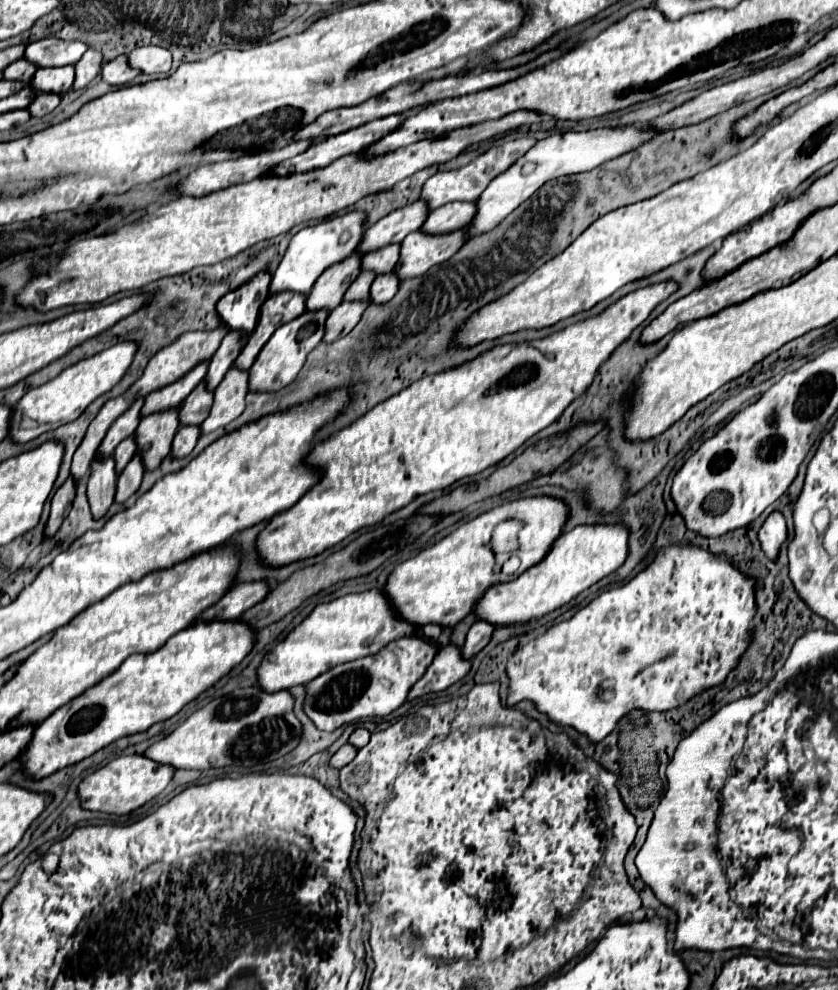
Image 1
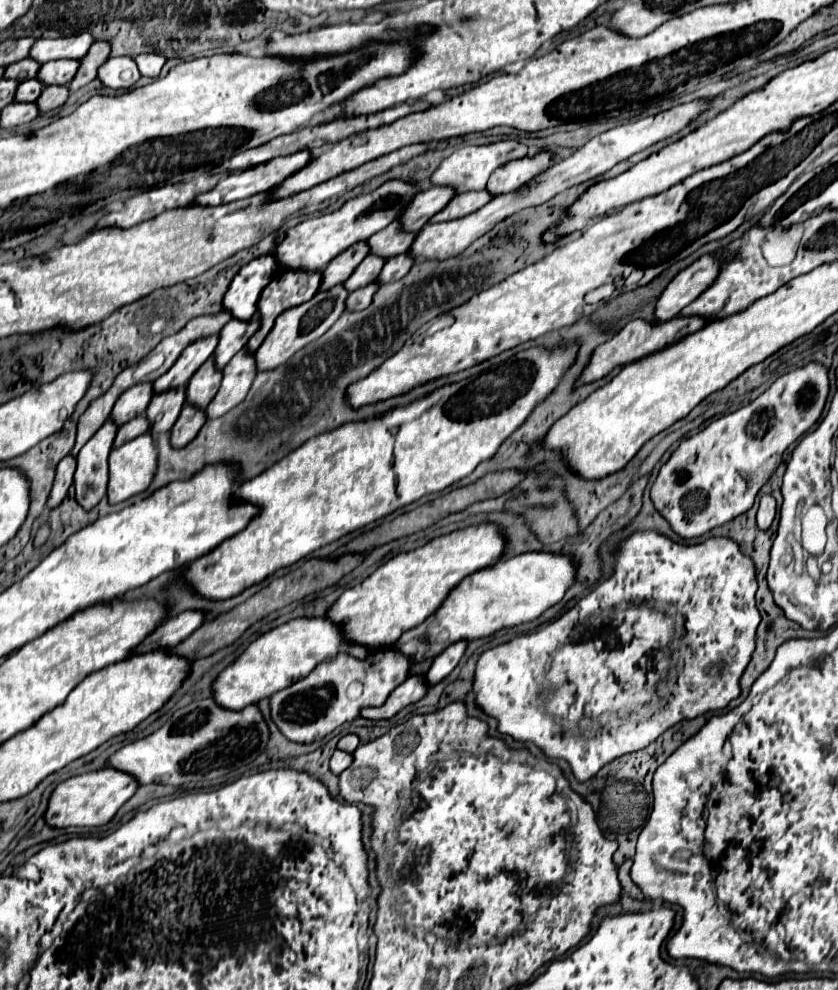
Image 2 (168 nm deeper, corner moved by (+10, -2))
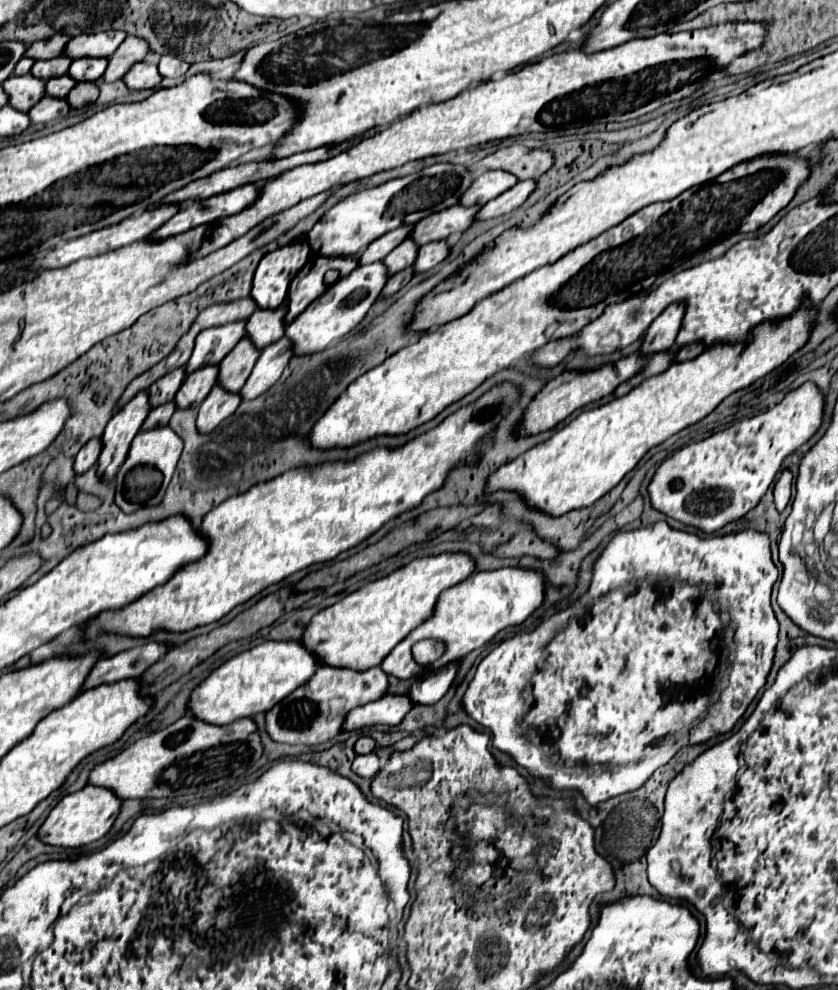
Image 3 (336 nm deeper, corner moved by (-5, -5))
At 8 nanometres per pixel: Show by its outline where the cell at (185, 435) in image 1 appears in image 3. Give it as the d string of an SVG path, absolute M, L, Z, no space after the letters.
M213 386L209 396L199 406L197 426L201 434L209 434L215 426L219 426L227 416L231 416L241 404L239 394L231 394L221 386Z

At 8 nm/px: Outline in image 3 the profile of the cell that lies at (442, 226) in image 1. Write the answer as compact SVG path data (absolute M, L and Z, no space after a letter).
M535 180L517 182L511 190L499 194L499 198L493 198L485 206L481 206L479 218L475 218L475 220L489 220L489 218L497 218L497 216L509 214L513 208L521 206L527 200L527 196L533 192L533 188L535 188Z

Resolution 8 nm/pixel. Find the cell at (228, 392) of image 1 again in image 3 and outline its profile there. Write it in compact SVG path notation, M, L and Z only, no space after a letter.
M281 338L263 348L251 376L247 378L245 386L239 392L241 400L253 400L259 394L267 392L279 380L289 358L291 358L291 342L287 338Z

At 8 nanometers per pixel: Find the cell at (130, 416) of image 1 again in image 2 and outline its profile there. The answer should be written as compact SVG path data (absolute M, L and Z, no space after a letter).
M138 383L138 385L126 389L118 397L118 401L116 401L114 409L112 409L114 421L118 425L122 425L124 421L136 417L138 413L144 413L146 407L148 407L148 403L150 403L150 399L152 399L152 395L154 395L152 383Z

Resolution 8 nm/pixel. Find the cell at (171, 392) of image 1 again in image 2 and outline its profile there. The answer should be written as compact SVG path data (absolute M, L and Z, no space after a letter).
M210 335L204 339L196 339L194 343L190 343L182 355L176 359L176 363L160 377L154 381L154 391L166 391L170 387L180 387L186 385L190 381L190 377L194 375L194 371L214 353L218 345L218 335Z

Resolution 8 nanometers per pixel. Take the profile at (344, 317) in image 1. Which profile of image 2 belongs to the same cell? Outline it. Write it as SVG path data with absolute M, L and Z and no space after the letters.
M372 281L372 283L368 283L368 285L364 285L364 287L356 289L356 291L352 291L350 297L348 297L348 307L346 309L348 311L362 311L362 309L366 309L372 303L372 297L378 291L378 287L380 287L380 283Z

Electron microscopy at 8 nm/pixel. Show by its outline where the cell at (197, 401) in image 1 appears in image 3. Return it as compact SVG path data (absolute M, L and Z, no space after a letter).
M243 338L219 364L219 378L217 384L223 386L227 392L239 392L245 384L245 380L249 378L257 358L259 358L259 350L247 340Z

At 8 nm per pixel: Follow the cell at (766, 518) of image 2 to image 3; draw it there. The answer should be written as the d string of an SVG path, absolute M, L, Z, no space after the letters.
M785 470L781 474L781 478L775 484L773 494L775 494L775 506L777 506L777 510L783 512L787 508L787 504L789 504L789 498L791 498L791 472L789 470Z

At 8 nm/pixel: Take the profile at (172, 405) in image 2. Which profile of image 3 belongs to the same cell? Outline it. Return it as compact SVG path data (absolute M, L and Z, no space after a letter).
M205 366L189 374L181 384L179 392L175 394L177 408L195 408L197 404L201 404L211 392L211 388L217 384L217 372L217 366Z

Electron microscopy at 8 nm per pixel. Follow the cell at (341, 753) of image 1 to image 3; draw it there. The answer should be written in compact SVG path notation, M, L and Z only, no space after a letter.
M371 752L367 756L355 756L355 760L353 760L353 772L359 774L361 778L371 778L379 768L381 768L381 762L375 752Z

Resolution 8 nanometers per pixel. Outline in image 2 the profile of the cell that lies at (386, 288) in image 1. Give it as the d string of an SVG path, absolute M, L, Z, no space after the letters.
M406 251L406 253L400 253L400 255L396 255L396 257L390 257L388 261L386 261L386 265L384 265L384 269L380 271L380 283L388 283L388 281L392 281L392 279L402 279L408 271L410 271L410 267L414 265L414 259L412 259L412 255L410 255L410 251Z

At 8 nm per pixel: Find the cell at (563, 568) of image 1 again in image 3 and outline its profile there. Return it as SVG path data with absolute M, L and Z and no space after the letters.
M501 568L501 570L483 570L475 572L467 578L467 582L459 582L451 586L449 590L443 590L443 594L437 600L433 618L423 622L423 626L415 628L405 640L401 640L385 658L381 664L383 672L397 678L411 678L421 672L421 664L415 662L411 648L415 642L423 638L435 638L445 640L447 650L445 654L435 660L431 666L441 668L453 660L459 660L467 656L471 650L481 648L489 640L493 640L495 634L509 626L517 626L525 622L543 602L545 602L545 574L541 570L531 568Z

